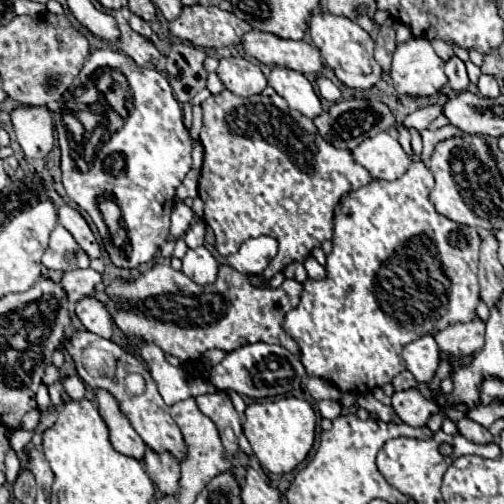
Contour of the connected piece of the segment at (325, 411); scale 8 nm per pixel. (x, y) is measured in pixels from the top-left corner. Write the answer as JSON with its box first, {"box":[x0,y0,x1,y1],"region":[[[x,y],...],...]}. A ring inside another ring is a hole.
{"box":[318,399,342,419],"region":[[[324,399],[324,401],[318,401],[318,411],[322,417],[326,419],[336,419],[340,413],[342,413],[342,405],[338,401],[332,401],[332,399]]]}

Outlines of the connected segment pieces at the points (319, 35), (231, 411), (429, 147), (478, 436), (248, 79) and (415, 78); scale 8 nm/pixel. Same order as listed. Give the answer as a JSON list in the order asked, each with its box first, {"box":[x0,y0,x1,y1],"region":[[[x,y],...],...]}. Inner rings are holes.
[{"box":[308,11,382,89],"region":[[[328,11],[312,13],[308,21],[308,33],[312,43],[322,51],[322,57],[328,67],[334,69],[336,77],[346,85],[346,87],[356,87],[356,89],[370,89],[376,85],[382,77],[382,67],[374,59],[374,41],[372,37],[352,19],[332,15]]]},{"box":[196,391,242,459],"region":[[[214,391],[214,393],[206,393],[206,395],[198,395],[196,403],[198,403],[200,411],[216,423],[224,449],[226,449],[226,455],[228,455],[228,459],[232,459],[232,455],[238,451],[236,431],[240,431],[242,425],[240,425],[240,415],[236,413],[228,393]]]},{"box":[420,125,458,159],"region":[[[448,125],[448,127],[442,127],[442,129],[436,129],[436,131],[420,131],[420,137],[422,137],[422,143],[424,143],[424,151],[422,151],[422,159],[428,159],[430,153],[434,151],[434,145],[442,139],[448,139],[452,135],[456,135],[458,129],[454,125]]]},{"box":[456,417,494,443],"region":[[[468,417],[458,419],[458,421],[456,421],[456,427],[458,427],[458,431],[460,431],[466,439],[470,439],[470,441],[478,441],[478,443],[494,441],[494,437],[488,433],[486,427],[482,427],[480,423],[476,423],[476,421],[468,419]]]},{"box":[216,55,268,97],"region":[[[240,55],[220,59],[216,73],[220,75],[226,89],[240,95],[240,97],[256,95],[268,85],[260,65],[252,59],[240,57]]]},{"box":[390,37,448,97],"region":[[[410,37],[394,51],[390,77],[398,93],[430,97],[448,83],[442,65],[444,61],[436,55],[428,39]]]}]

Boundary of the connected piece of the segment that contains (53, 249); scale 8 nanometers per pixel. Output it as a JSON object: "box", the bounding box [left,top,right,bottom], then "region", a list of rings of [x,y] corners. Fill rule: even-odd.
{"box":[42,225,90,271],"region":[[[56,225],[54,231],[50,233],[50,245],[42,257],[42,265],[48,269],[60,269],[60,271],[70,271],[70,269],[86,269],[90,265],[90,259],[86,251],[74,241],[68,229],[62,225]]]}

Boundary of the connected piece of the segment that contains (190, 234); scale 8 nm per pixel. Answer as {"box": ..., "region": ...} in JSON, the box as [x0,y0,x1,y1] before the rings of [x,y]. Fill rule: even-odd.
{"box":[184,217,206,247],"region":[[[196,217],[196,221],[190,225],[190,229],[184,233],[184,241],[188,247],[198,247],[204,245],[204,233],[206,233],[206,223]]]}

